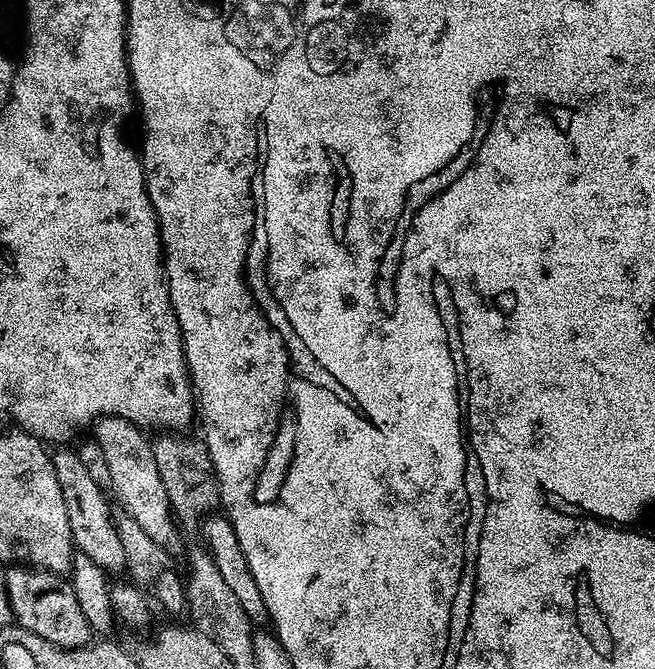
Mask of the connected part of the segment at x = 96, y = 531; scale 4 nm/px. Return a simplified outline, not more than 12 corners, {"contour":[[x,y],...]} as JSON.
{"contour":[[75,447],[51,453],[75,551],[123,573],[109,497]]}

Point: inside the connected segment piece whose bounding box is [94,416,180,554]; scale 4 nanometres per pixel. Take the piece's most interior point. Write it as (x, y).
(134, 476)

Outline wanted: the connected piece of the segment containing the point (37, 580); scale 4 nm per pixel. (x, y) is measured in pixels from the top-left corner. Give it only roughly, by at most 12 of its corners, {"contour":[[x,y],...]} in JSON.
{"contour":[[3,573],[12,619],[59,648],[93,639],[63,575]]}

